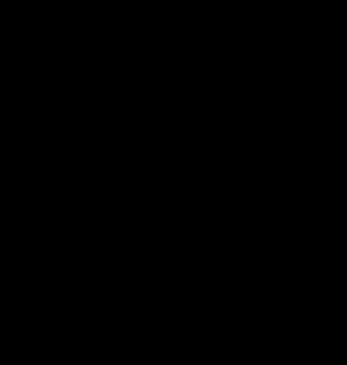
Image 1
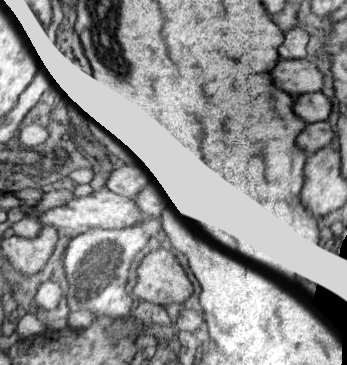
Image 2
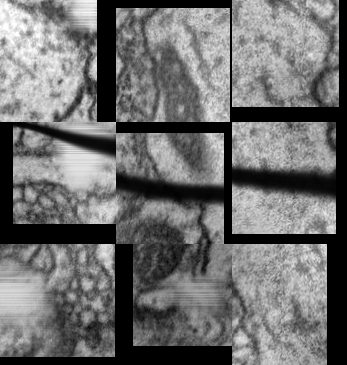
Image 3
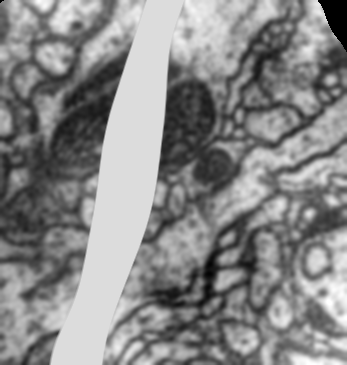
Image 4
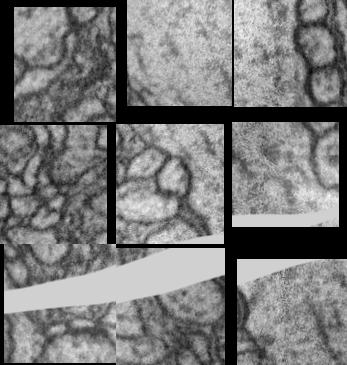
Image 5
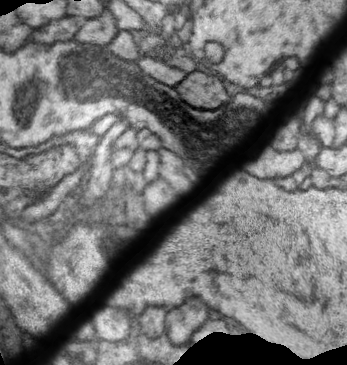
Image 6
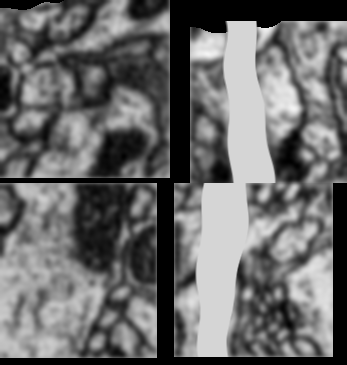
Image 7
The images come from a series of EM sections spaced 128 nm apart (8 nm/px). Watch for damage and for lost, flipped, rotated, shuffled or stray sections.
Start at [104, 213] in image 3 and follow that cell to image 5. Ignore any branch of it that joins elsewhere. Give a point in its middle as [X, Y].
[50, 245]

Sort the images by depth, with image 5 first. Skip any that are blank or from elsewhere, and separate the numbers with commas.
5, 2, 3, 6, 7, 4

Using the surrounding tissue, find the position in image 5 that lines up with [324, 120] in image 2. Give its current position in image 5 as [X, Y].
[341, 98]

